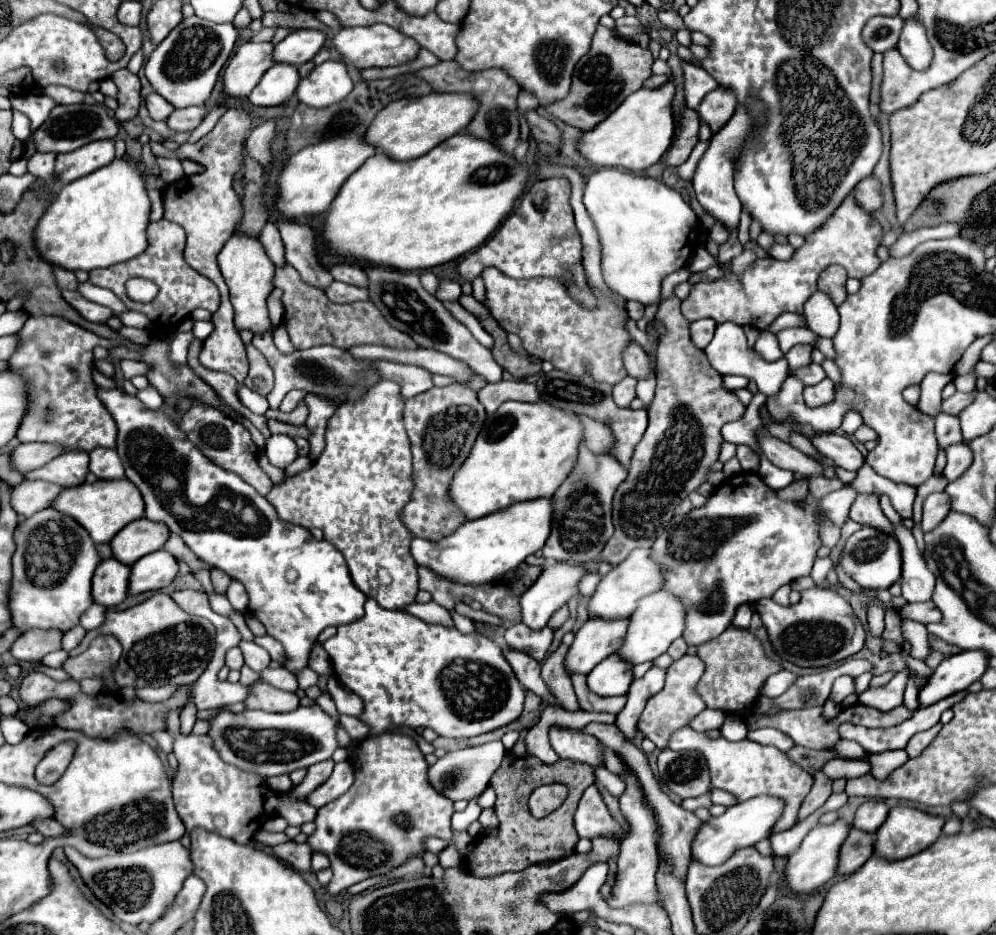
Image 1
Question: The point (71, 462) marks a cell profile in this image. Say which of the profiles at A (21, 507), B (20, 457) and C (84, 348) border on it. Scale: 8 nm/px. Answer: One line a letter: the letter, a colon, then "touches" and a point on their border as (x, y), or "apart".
A: touches (45, 481)
B: touches (46, 463)
C: touches (79, 449)

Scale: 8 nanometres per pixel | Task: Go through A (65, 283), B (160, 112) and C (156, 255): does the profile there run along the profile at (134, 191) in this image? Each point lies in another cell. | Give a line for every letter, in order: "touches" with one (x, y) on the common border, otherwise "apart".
A: touches (62, 267)
B: apart
C: touches (127, 259)

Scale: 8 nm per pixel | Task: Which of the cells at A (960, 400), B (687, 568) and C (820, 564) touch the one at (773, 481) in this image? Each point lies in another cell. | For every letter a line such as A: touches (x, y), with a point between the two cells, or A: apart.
A: apart
B: touches (765, 482)
C: apart

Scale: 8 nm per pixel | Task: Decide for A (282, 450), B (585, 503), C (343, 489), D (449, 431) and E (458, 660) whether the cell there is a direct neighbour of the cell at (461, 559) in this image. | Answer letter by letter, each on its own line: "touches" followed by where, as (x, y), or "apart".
A: apart
B: touches (551, 524)
C: touches (411, 552)
D: touches (442, 537)
E: apart

